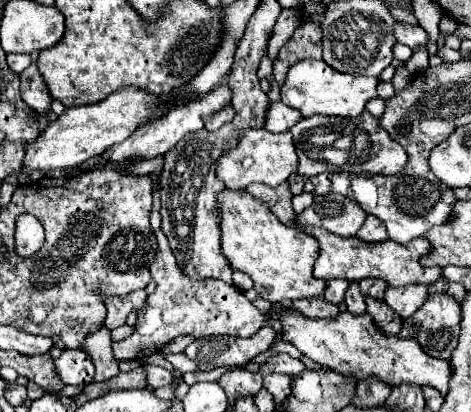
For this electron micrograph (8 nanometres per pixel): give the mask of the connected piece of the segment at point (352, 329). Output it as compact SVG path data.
M281 310L279 318L283 322L283 340L291 342L307 358L319 362L321 366L327 366L329 370L335 370L343 376L351 376L355 380L367 380L367 378L375 376L377 380L383 380L389 386L399 386L401 382L417 384L417 386L431 386L431 388L439 390L443 396L447 396L447 388L449 388L449 380L451 380L451 364L427 356L423 352L423 348L419 348L419 344L411 338L397 338L397 336L385 336L385 334L381 336L379 328L375 328L369 314L353 316L349 312L339 312L335 318L331 318L327 322L327 320L309 320L297 312Z

